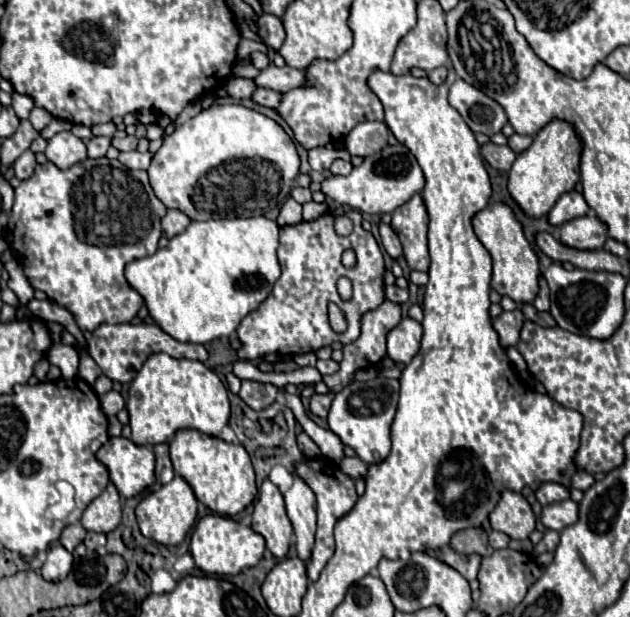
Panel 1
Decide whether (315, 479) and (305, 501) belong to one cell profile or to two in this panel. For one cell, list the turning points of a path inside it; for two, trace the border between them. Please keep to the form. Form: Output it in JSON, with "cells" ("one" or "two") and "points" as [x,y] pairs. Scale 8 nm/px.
{"cells":"two","points":[[294,473],[301,477],[304,483],[312,489],[317,503],[315,545],[311,559],[306,564]]}

